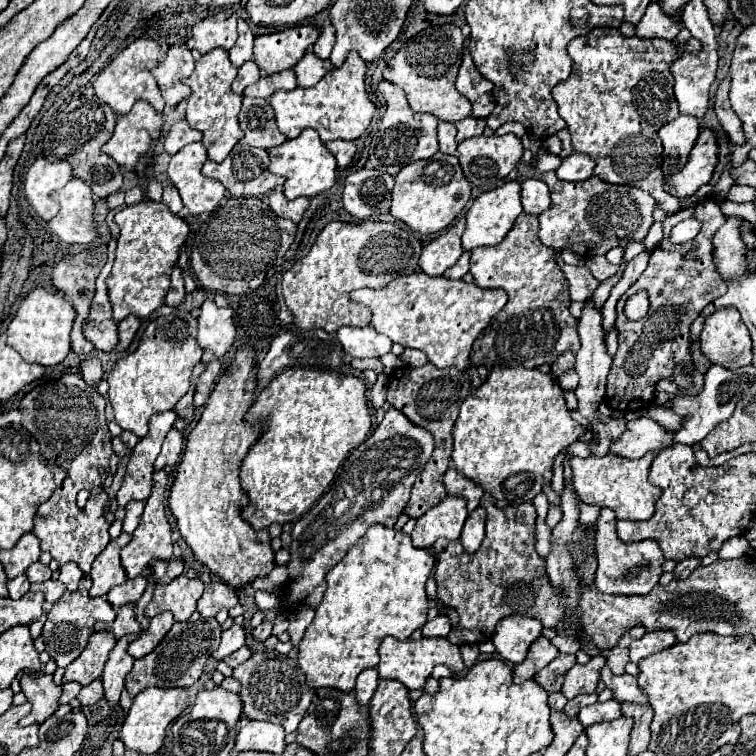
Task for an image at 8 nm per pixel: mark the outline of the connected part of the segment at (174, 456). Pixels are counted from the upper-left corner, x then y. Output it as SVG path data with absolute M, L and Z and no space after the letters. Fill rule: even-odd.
M177 428L169 430L165 442L163 442L163 448L161 448L161 454L157 456L155 460L155 470L161 470L161 468L173 468L179 458L181 458L181 452L185 448L185 440L183 440L183 432L179 432Z

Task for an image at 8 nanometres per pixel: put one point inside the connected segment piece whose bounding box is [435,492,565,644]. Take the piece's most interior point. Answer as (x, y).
(506, 576)

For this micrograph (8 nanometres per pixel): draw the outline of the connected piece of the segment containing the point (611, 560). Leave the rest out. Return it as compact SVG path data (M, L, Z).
M601 508L597 520L597 534L595 534L595 548L597 548L597 578L595 588L605 594L649 594L653 586L659 582L661 564L665 556L657 544L657 540L641 540L637 544L625 544L617 538L615 532L615 512L609 508Z

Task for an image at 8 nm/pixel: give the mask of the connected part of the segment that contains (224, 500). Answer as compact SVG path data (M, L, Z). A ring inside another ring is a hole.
M245 346L217 382L197 426L189 432L187 448L169 496L169 508L177 518L179 532L197 560L233 588L243 588L257 576L267 576L275 568L269 532L253 530L251 524L239 516L241 508L247 504L247 494L239 482L239 466L261 432L245 424L245 412L257 392L251 370L253 352L251 346Z

